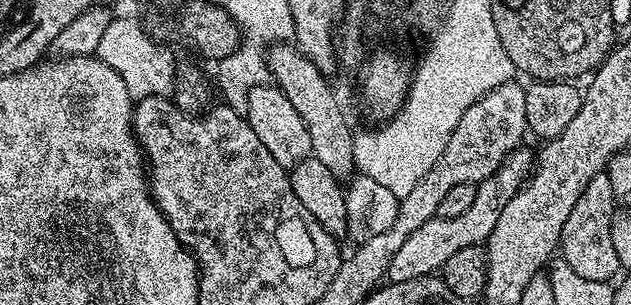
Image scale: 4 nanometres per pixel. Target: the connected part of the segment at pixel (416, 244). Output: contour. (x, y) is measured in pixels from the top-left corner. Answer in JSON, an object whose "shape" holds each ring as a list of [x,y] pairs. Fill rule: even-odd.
{"shape":[[[516,147],[491,175],[475,185],[473,203],[461,215],[456,217],[436,215],[433,219],[429,219],[429,223],[421,223],[421,227],[417,227],[417,231],[413,231],[413,235],[409,235],[409,239],[405,239],[405,243],[401,243],[397,253],[391,257],[385,274],[386,280],[404,281],[434,274],[442,270],[445,259],[461,251],[461,247],[486,242],[487,236],[497,223],[497,215],[501,215],[505,203],[509,203],[509,199],[531,176],[533,153],[523,148]]]}

